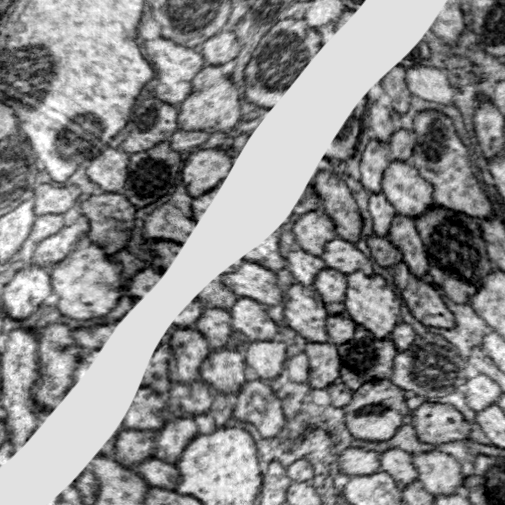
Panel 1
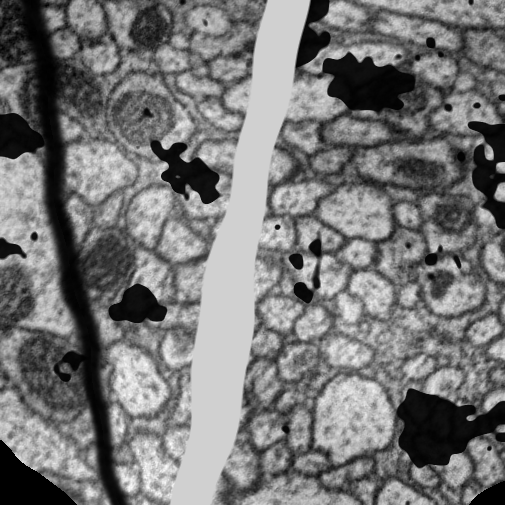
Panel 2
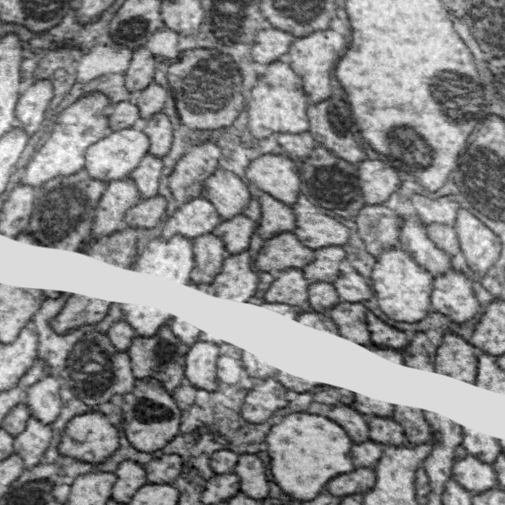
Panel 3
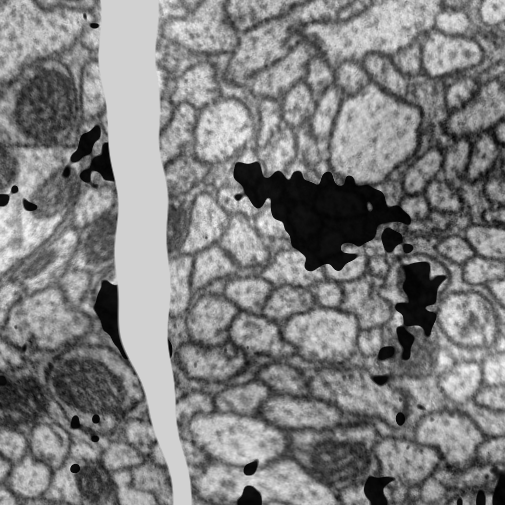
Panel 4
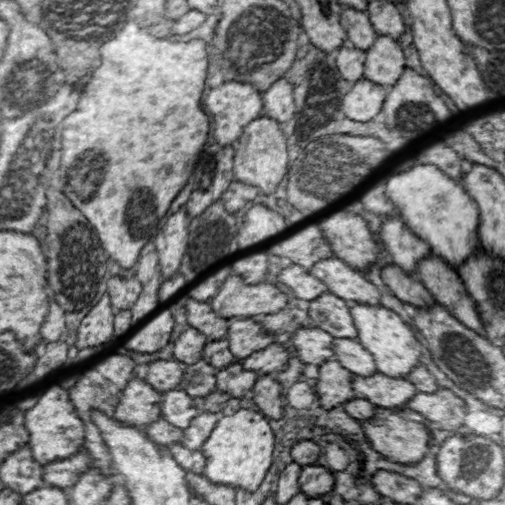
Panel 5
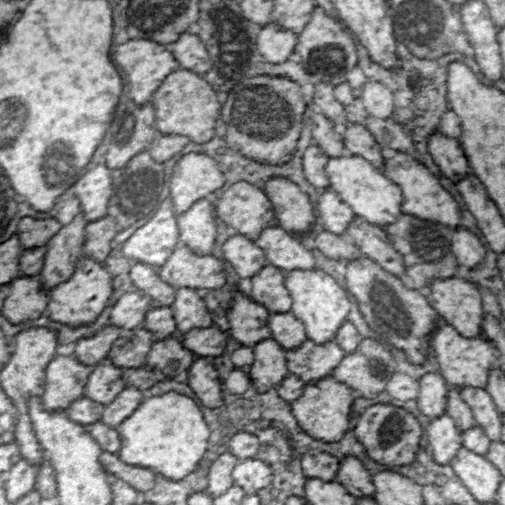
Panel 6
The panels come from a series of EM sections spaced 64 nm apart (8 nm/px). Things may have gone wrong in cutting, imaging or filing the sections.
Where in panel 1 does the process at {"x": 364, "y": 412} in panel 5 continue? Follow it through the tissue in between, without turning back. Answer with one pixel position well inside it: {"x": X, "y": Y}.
{"x": 340, "y": 397}

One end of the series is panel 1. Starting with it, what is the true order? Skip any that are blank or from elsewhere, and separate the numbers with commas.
1, 3, 4, 2, 6, 5

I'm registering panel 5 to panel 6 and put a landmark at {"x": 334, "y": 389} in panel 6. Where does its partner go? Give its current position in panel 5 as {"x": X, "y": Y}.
{"x": 409, "y": 415}

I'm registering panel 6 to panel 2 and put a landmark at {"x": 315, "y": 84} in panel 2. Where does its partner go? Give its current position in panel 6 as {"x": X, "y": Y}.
{"x": 376, "y": 176}

